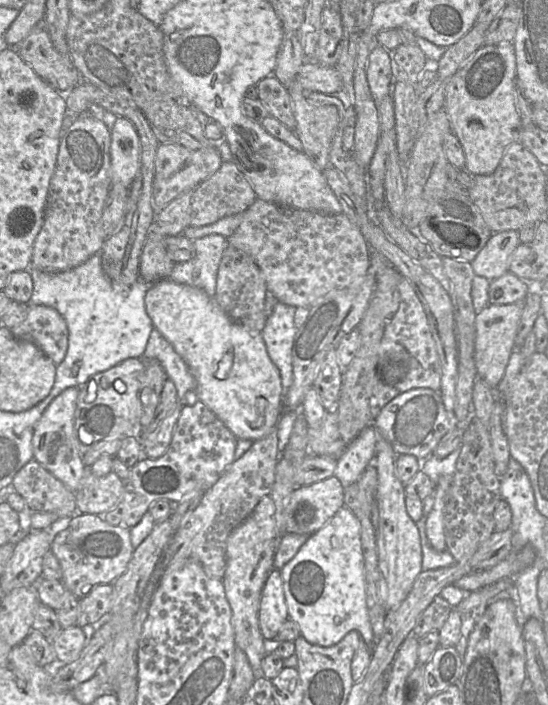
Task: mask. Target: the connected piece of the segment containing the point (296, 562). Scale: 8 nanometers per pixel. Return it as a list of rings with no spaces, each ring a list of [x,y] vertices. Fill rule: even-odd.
[[[342,507],[322,528],[310,535],[297,554],[280,569],[289,619],[298,624],[301,636],[311,644],[331,647],[351,630],[359,632],[369,649],[374,649],[379,639],[374,636],[368,615],[360,534],[359,520],[351,510]]]

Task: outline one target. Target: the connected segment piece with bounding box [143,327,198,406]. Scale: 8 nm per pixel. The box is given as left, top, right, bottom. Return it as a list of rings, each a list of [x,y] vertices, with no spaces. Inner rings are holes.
[[[155,327],[150,334],[143,358],[156,360],[162,365],[168,378],[173,381],[176,387],[179,403],[182,406],[198,400],[195,395],[196,380],[190,369]]]

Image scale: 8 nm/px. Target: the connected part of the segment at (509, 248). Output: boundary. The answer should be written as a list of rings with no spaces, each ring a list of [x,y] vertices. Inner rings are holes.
[[[508,230],[492,234],[472,262],[475,275],[492,281],[506,274],[510,257],[519,244],[518,231]]]

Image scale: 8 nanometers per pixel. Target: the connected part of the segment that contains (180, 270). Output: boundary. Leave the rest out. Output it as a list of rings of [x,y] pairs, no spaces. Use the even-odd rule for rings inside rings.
[[[211,234],[193,240],[196,255],[189,261],[176,263],[169,279],[202,289],[215,298],[219,265],[228,239]]]

